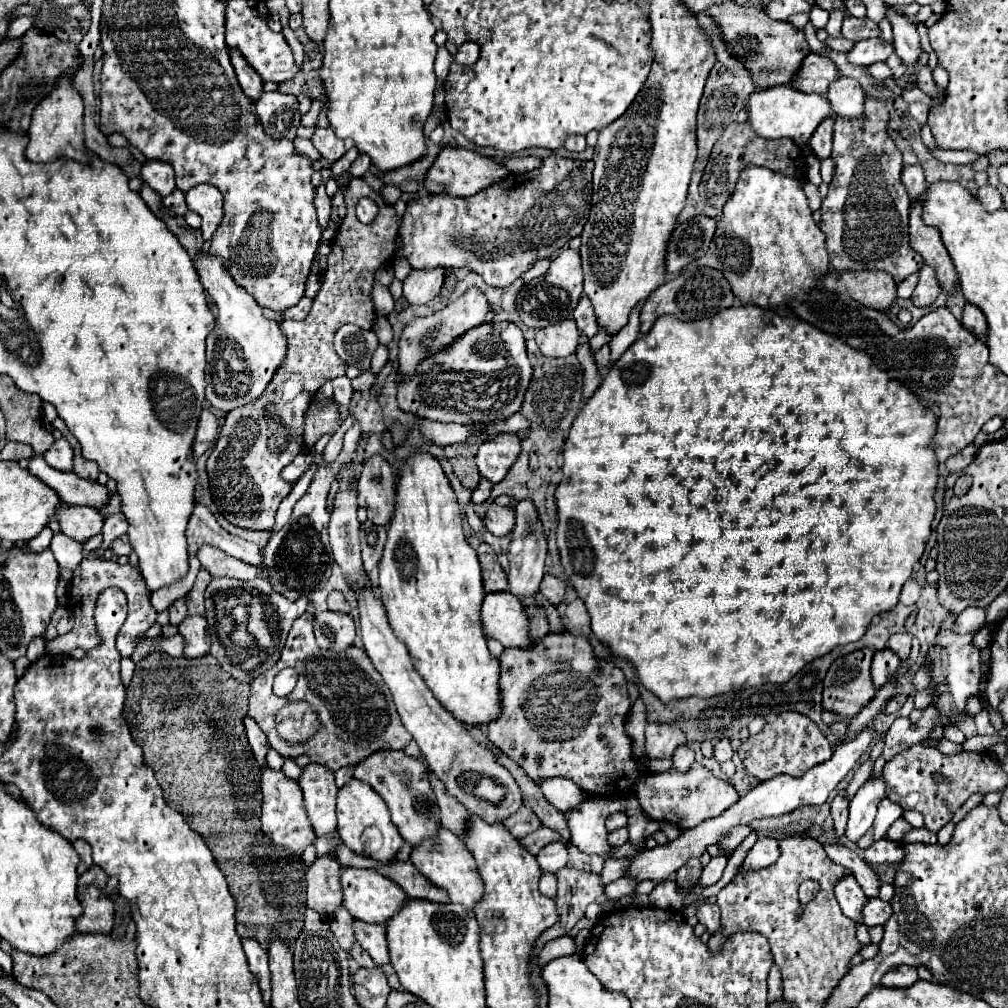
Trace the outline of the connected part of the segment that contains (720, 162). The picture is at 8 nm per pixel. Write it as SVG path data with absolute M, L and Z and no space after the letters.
M731 122L731 124L727 124L721 138L715 142L713 152L711 152L711 156L707 160L707 166L705 166L705 172L703 172L703 180L699 184L701 200L705 204L711 204L717 210L721 210L725 206L725 202L731 198L731 194L735 190L735 182L739 178L739 172L745 166L765 166L765 168L787 172L787 174L795 176L797 180L803 182L803 188L805 188L805 194L809 198L811 210L815 212L815 210L821 208L823 198L819 196L819 188L813 186L811 182L807 182L807 178L805 178L805 158L803 158L803 152L799 150L799 146L795 142L791 142L789 138L767 140L767 138L755 134L749 122Z

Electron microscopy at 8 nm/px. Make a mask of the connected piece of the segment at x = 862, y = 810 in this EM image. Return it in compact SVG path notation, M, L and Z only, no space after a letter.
M877 774L877 776L871 776L851 798L849 822L847 822L847 830L845 830L845 836L851 842L859 840L873 826L873 820L877 814L877 804L885 798L885 794L887 794L885 778L883 778L883 774Z

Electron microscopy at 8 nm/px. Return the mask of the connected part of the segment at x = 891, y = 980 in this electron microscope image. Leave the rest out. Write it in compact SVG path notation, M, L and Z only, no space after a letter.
M897 966L891 968L885 978L881 978L881 986L887 988L907 988L917 982L917 970L911 966Z

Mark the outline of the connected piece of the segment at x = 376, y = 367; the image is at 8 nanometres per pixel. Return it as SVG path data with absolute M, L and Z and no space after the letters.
M379 345L372 356L370 366L371 372L378 374L382 370L383 366L388 362L388 356L388 348L383 345Z

